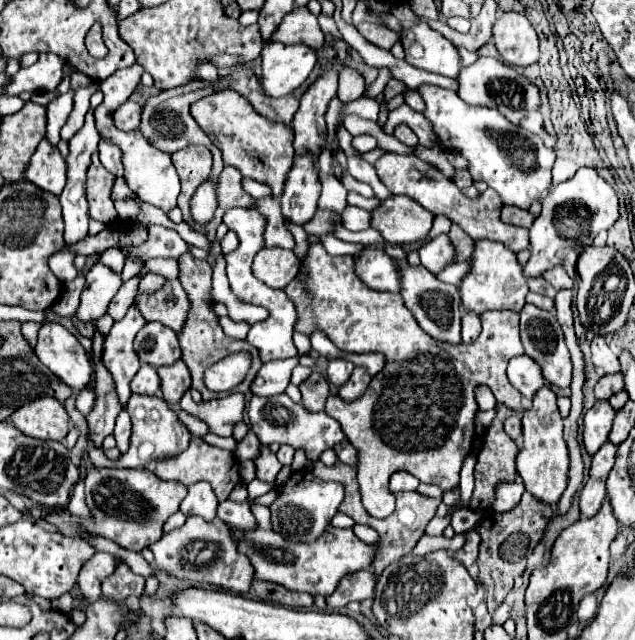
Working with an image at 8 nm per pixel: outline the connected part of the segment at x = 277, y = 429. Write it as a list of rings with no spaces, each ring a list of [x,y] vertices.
[[[253,394],[247,406],[247,416],[249,416],[251,430],[257,434],[261,444],[269,446],[273,442],[279,442],[295,448],[305,448],[307,458],[313,462],[319,460],[319,454],[323,450],[345,442],[345,436],[341,434],[341,426],[337,426],[333,418],[329,418],[325,412],[309,414],[301,404],[295,404],[287,394],[277,394],[273,398],[261,398]]]

